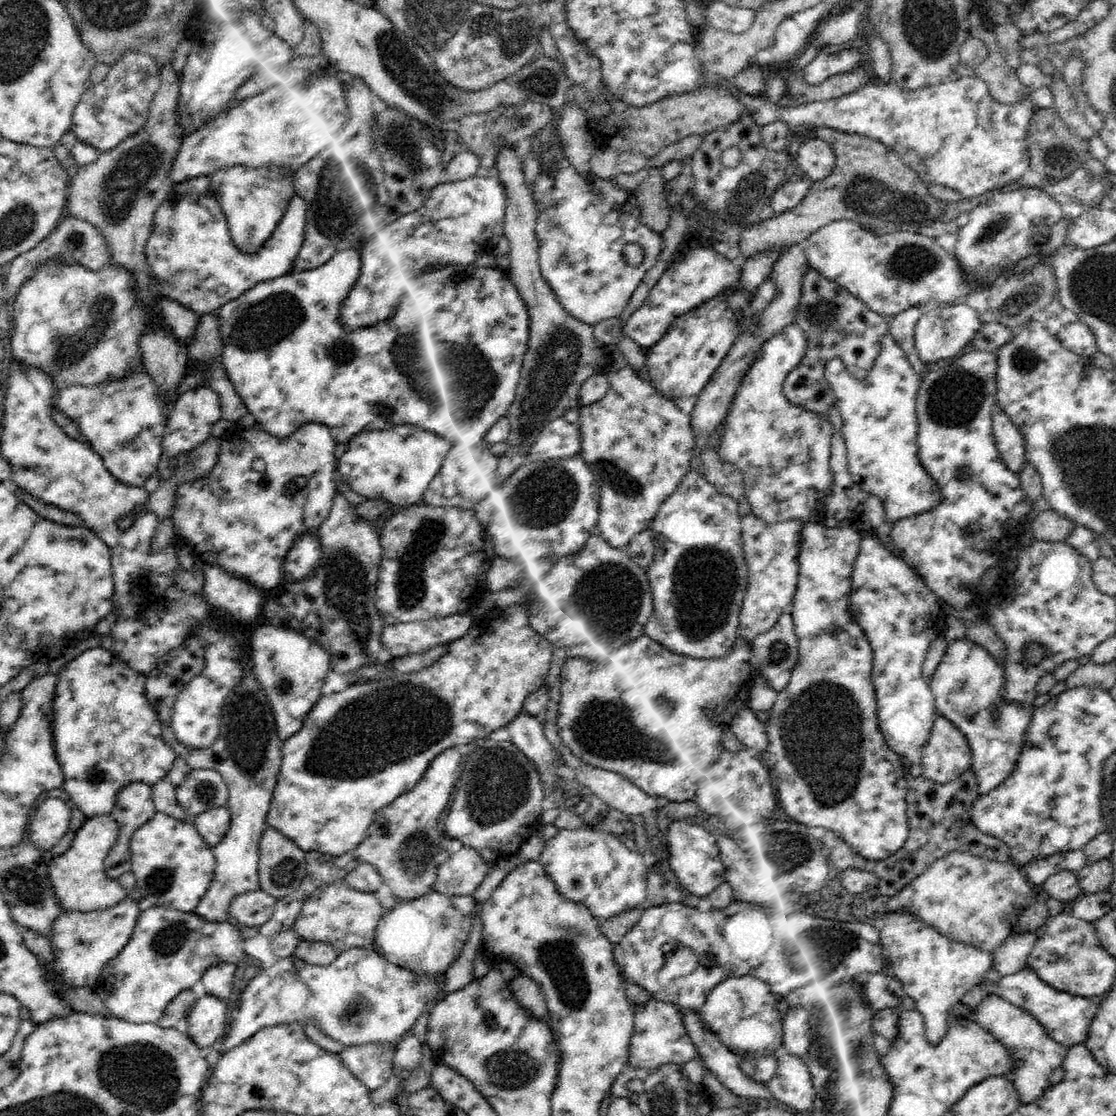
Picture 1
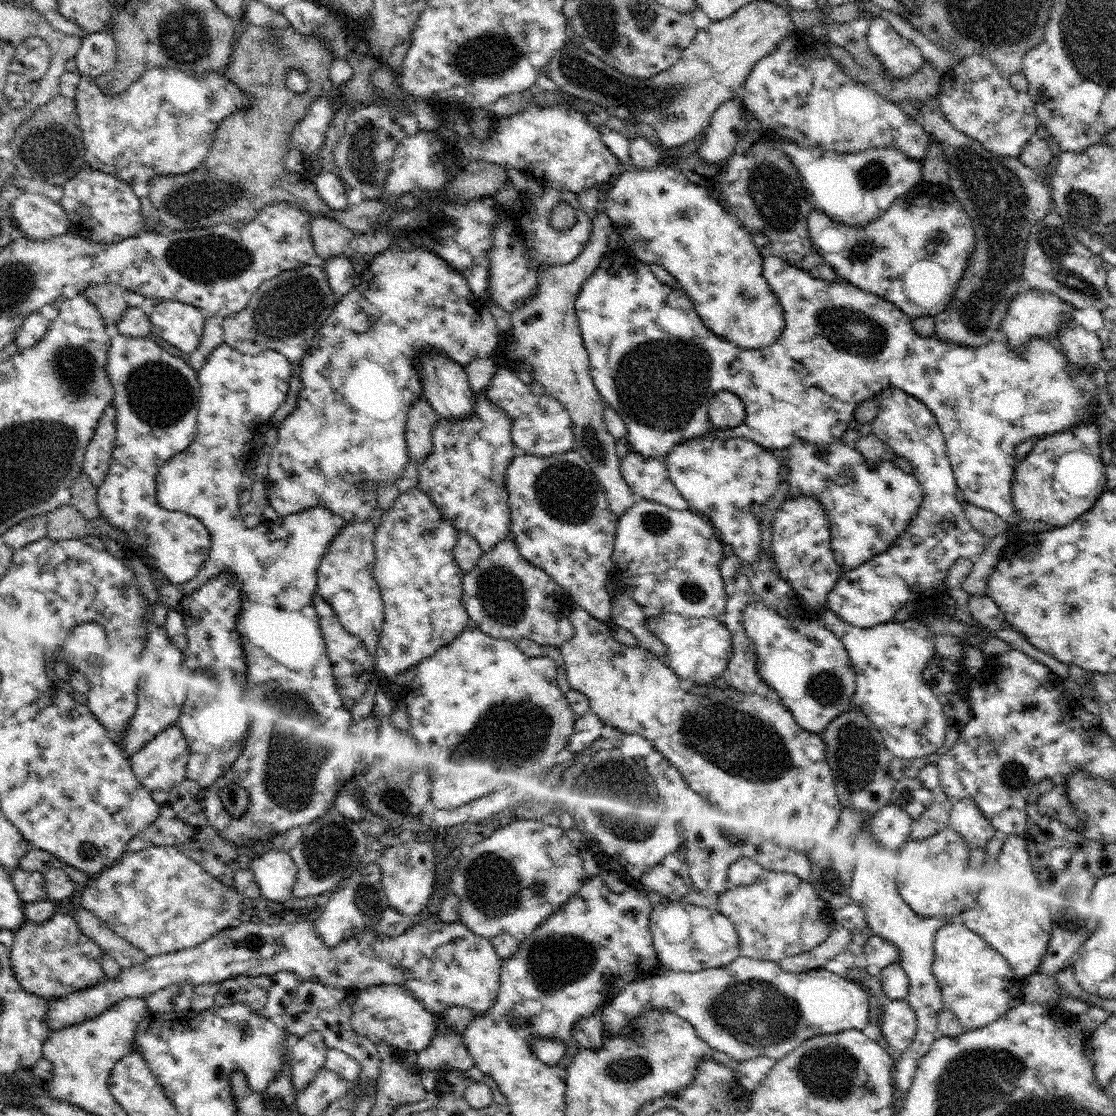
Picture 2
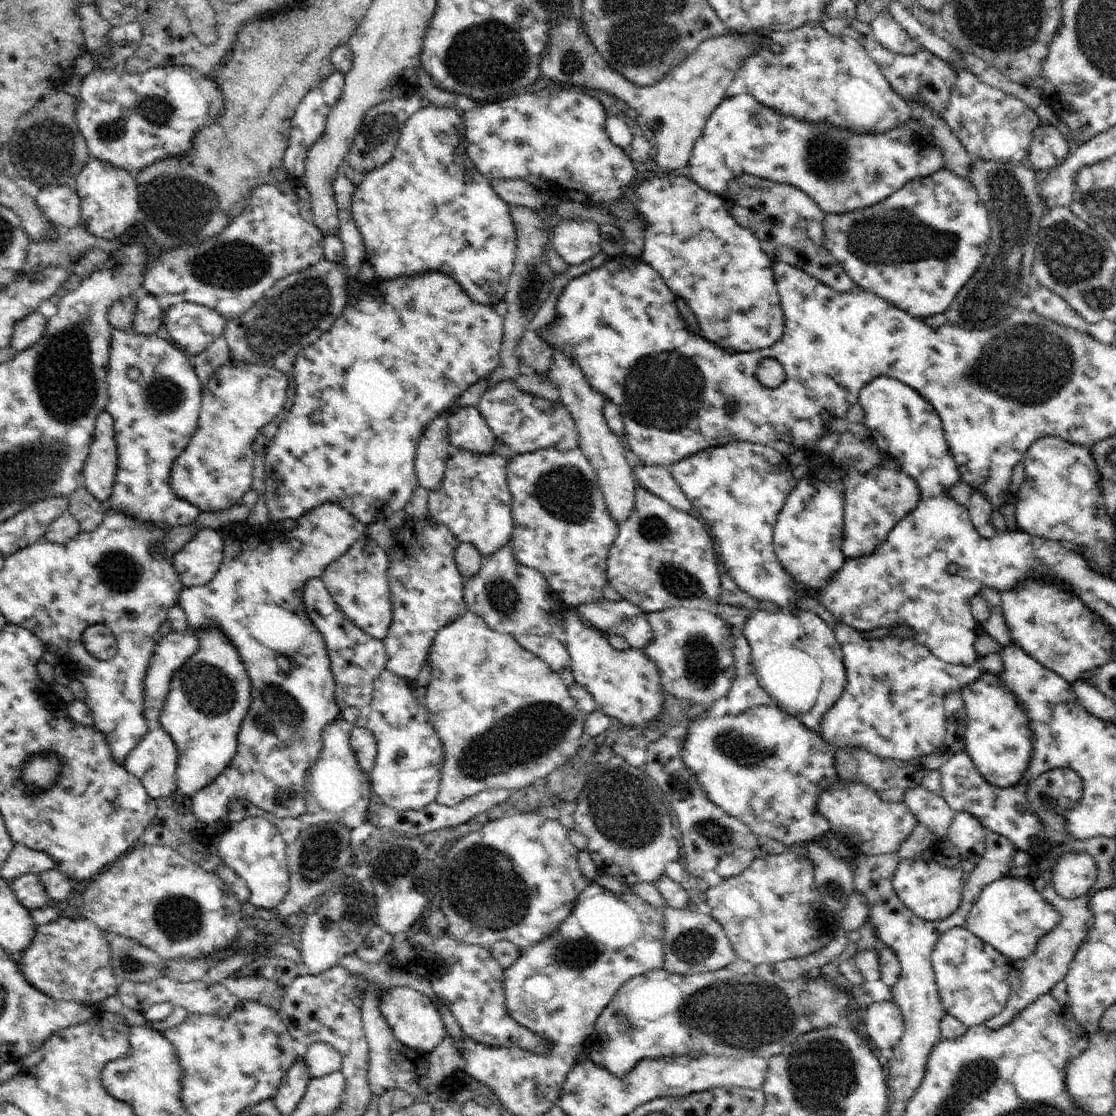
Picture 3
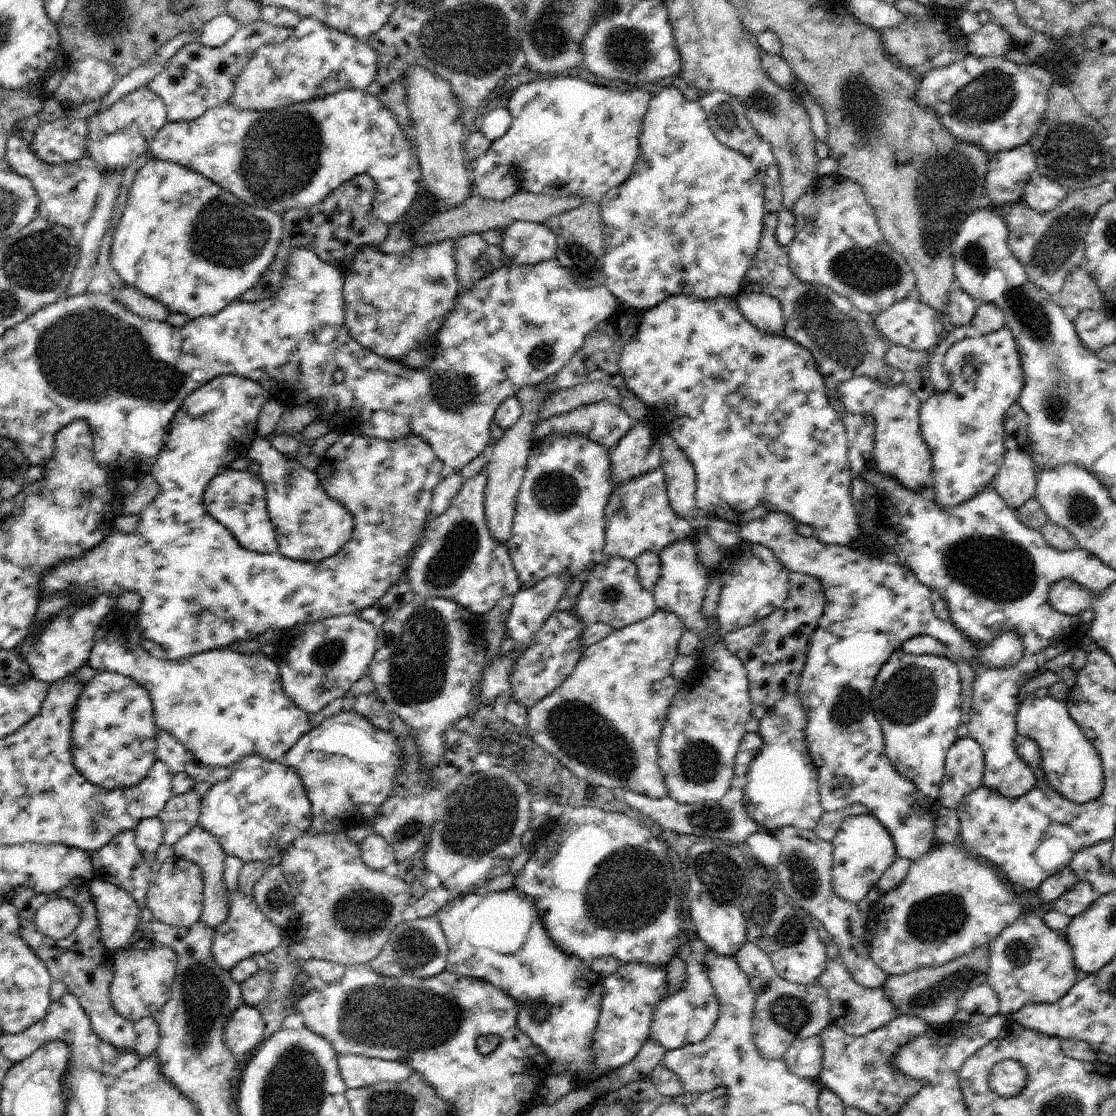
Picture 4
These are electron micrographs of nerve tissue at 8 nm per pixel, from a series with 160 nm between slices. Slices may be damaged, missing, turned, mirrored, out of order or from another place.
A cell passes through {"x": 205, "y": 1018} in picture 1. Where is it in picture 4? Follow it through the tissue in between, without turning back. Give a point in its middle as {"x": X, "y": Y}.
{"x": 244, "y": 1029}

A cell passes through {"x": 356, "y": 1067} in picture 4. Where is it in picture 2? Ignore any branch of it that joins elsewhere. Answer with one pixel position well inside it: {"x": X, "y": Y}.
{"x": 606, "y": 1086}

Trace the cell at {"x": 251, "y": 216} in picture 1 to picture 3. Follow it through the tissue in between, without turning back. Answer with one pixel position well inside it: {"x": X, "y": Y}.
{"x": 843, "y": 173}

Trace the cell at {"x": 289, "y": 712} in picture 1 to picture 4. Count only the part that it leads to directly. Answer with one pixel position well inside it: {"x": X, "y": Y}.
{"x": 317, "y": 662}

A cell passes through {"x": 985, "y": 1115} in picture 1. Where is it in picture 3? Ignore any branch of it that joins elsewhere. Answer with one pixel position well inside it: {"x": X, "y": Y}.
{"x": 150, "y": 1079}

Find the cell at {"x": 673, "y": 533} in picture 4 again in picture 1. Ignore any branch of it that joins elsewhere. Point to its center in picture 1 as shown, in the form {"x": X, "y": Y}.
{"x": 638, "y": 445}

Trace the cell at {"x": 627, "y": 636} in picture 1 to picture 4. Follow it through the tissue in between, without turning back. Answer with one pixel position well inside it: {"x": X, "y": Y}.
{"x": 612, "y": 596}

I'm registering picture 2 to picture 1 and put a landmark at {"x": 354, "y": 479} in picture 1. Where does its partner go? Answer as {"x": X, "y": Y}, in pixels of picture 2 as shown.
{"x": 755, "y": 482}

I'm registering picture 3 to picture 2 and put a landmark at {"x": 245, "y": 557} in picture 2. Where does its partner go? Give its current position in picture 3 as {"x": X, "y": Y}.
{"x": 249, "y": 558}

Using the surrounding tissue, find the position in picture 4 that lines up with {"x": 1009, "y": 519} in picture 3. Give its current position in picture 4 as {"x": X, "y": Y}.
{"x": 106, "y": 519}

